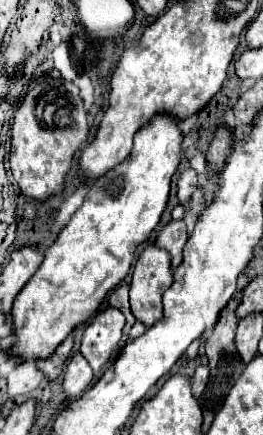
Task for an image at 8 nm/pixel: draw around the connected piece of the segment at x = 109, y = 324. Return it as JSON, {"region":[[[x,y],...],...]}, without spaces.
{"region":[[[106,307],[86,325],[80,351],[84,353],[96,375],[100,375],[102,367],[110,361],[112,351],[120,343],[122,329],[124,315],[116,307]]]}

